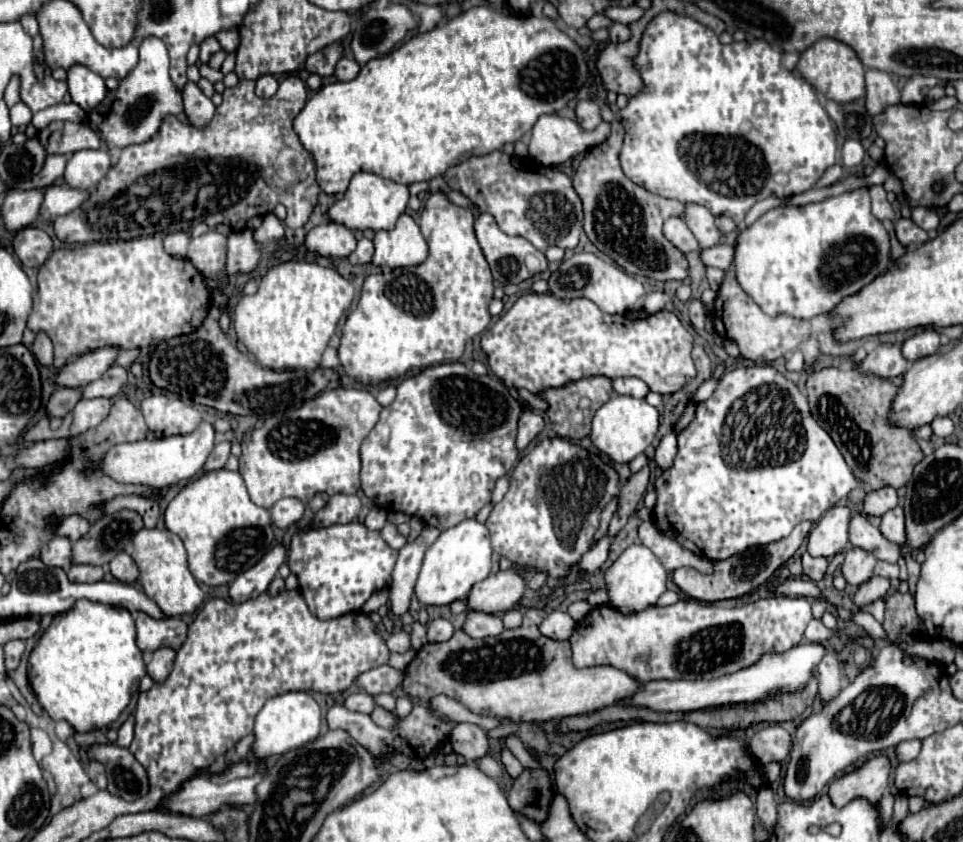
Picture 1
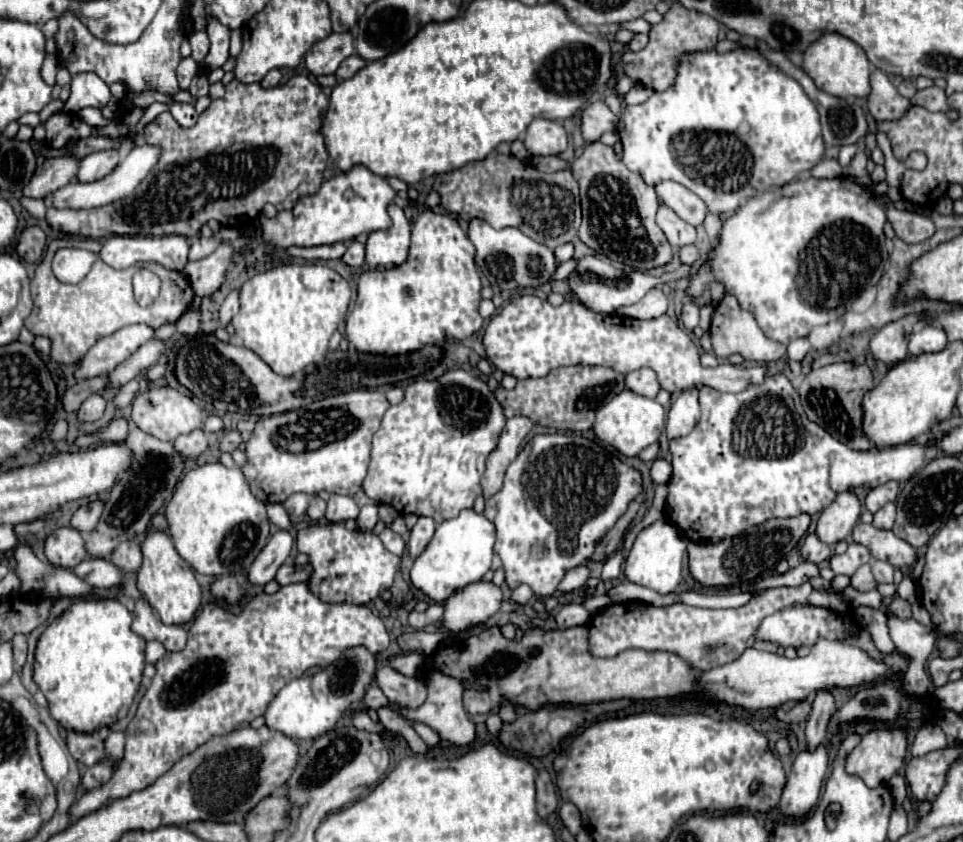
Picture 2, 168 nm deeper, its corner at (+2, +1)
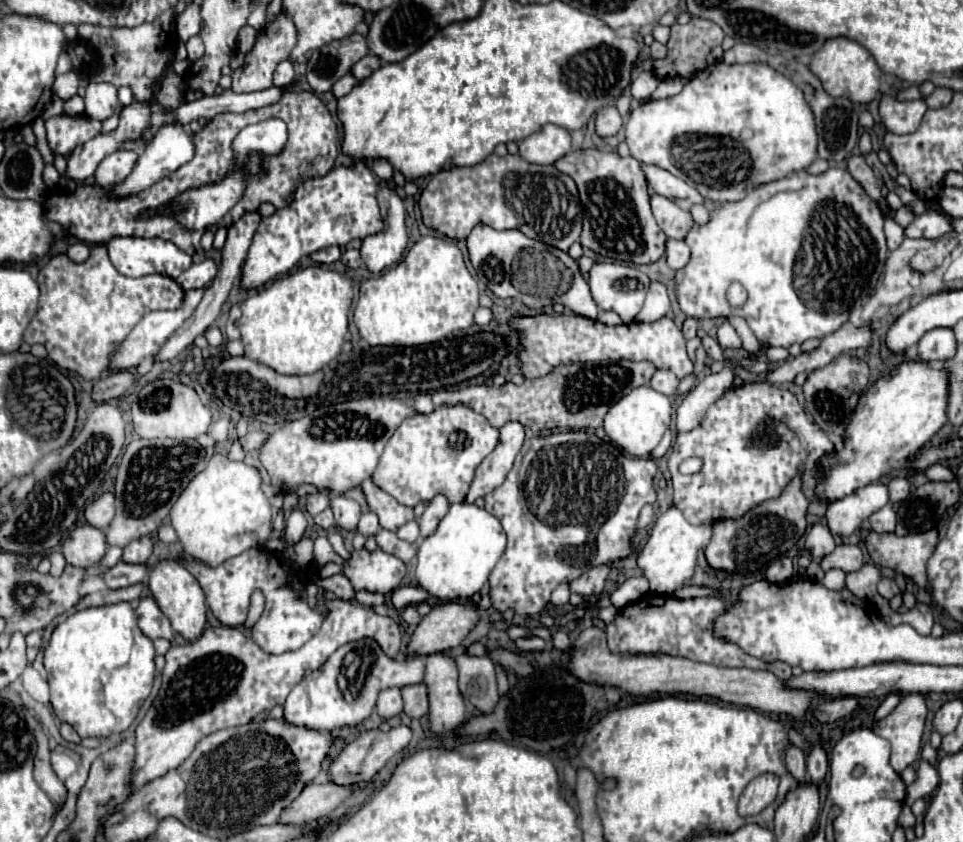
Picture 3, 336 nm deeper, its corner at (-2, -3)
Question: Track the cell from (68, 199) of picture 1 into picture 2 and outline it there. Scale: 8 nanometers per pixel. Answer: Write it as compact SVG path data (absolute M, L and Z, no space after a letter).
M149 144L133 146L131 152L127 154L127 158L125 158L123 162L119 162L117 168L115 168L111 174L107 174L105 178L95 180L95 182L91 182L91 184L69 182L67 186L63 186L63 188L59 188L57 192L49 194L49 196L45 198L45 206L47 206L47 208L53 206L53 208L75 208L75 210L77 210L77 208L95 208L95 206L105 206L105 204L109 204L109 202L121 200L121 198L129 196L129 194L137 188L137 184L139 184L143 178L147 178L149 170L157 164L159 152L161 152L161 150L157 150L157 146L149 146Z

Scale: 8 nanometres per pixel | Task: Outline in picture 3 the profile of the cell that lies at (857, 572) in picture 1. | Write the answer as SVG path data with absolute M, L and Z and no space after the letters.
M839 544L831 554L823 556L821 568L827 572L831 568L841 568L843 572L855 572L863 566L863 552L859 546Z

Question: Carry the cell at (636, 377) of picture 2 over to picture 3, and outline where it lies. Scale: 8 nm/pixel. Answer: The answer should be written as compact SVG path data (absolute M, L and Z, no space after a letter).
M657 370L657 374L653 374L651 382L649 382L657 392L661 394L675 394L677 392L677 386L679 386L679 378L671 372L671 370Z

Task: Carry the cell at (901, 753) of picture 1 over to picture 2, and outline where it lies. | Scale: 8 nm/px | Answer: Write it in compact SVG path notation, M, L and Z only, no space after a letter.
M927 722L919 728L919 732L911 744L911 756L925 756L927 752L943 748L943 746L947 746L945 732L939 726Z

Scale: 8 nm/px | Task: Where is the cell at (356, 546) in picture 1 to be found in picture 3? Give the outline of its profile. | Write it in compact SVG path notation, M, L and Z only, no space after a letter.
M355 550L353 558L345 562L343 572L349 574L349 580L353 582L355 590L369 590L369 592L393 592L403 576L405 576L405 564L383 550L367 552Z

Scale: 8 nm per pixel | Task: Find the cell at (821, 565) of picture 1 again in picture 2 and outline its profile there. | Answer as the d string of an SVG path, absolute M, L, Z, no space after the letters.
M809 534L805 538L805 544L801 548L801 556L805 562L813 562L813 564L821 564L823 560L827 560L831 556L831 550L827 544L823 544L815 534Z

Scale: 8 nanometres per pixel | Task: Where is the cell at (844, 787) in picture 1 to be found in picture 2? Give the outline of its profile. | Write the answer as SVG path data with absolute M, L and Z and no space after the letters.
M901 728L873 730L847 756L845 770L859 776L865 786L877 788L903 766L907 752L907 738Z

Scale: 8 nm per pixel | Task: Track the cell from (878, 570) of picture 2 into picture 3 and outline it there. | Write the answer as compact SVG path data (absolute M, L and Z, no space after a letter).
M883 578L883 580L879 580L877 590L879 590L879 594L881 594L883 598L887 598L887 600L891 600L891 598L897 596L897 594L901 594L899 588L897 588L897 584L895 584L891 578Z

